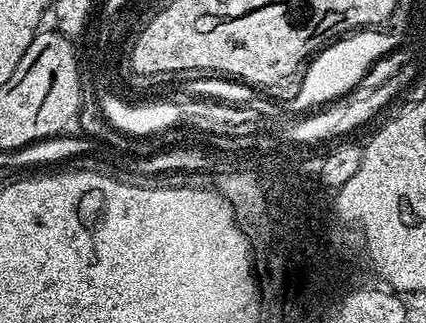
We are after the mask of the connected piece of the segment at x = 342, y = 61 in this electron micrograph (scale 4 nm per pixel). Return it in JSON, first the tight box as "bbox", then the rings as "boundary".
{"bbox":[294,28,391,112],"boundary":[[[369,28],[351,32],[337,40],[325,45],[313,58],[310,59],[301,75],[302,83],[294,94],[294,102],[299,106],[299,111],[310,112],[315,108],[325,107],[349,94],[355,88],[361,87],[362,78],[384,56],[383,51],[391,44],[391,39],[378,33],[373,33]]]}

